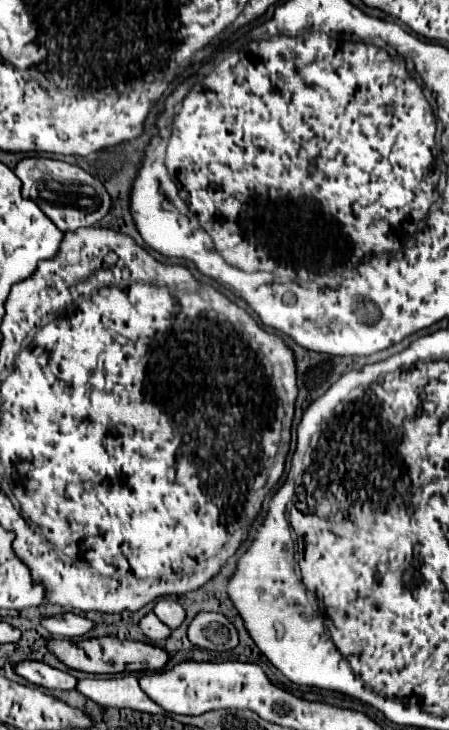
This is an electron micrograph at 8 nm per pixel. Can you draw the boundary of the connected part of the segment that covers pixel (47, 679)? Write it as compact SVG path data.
M25 660L15 666L15 672L29 680L35 686L43 686L47 690L75 690L77 688L77 678L71 676L69 672L61 672L57 668L51 668L45 662L35 662L35 660Z

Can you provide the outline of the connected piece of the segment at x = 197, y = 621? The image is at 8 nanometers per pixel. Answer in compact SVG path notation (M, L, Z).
M201 612L189 624L189 640L211 652L229 652L239 644L235 626L217 612Z

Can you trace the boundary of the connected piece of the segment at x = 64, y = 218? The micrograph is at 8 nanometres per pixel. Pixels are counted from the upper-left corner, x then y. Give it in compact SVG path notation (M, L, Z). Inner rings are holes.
M25 158L17 164L15 174L23 182L23 188L21 188L23 198L37 202L43 214L49 216L49 220L61 232L67 232L67 230L73 232L83 226L93 226L111 208L111 196L105 190L105 186L79 166L51 160L51 158Z

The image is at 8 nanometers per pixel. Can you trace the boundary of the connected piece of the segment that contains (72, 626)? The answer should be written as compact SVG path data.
M65 612L59 616L51 616L51 618L43 618L41 624L53 634L53 636L63 636L63 638L77 638L87 634L89 630L95 628L95 624L79 614L73 612Z

